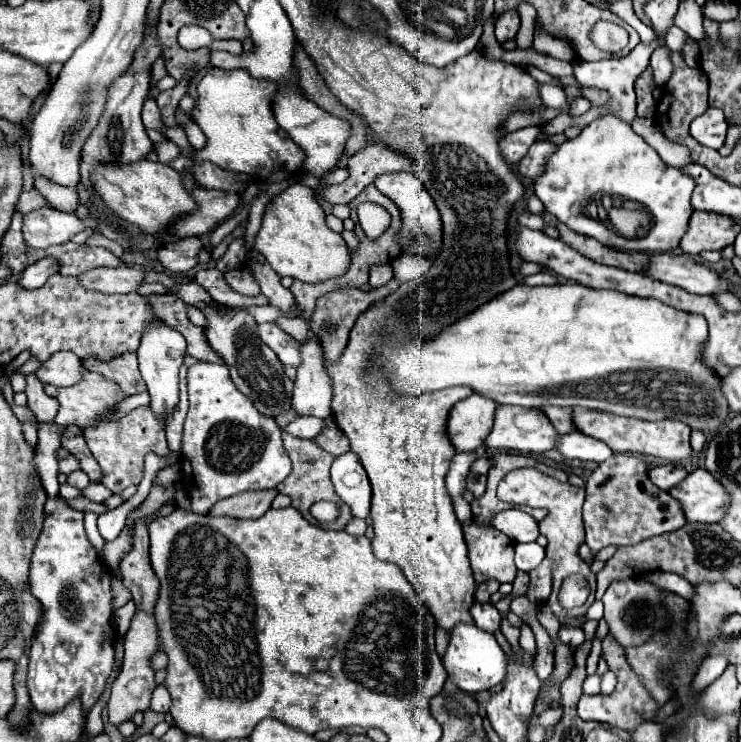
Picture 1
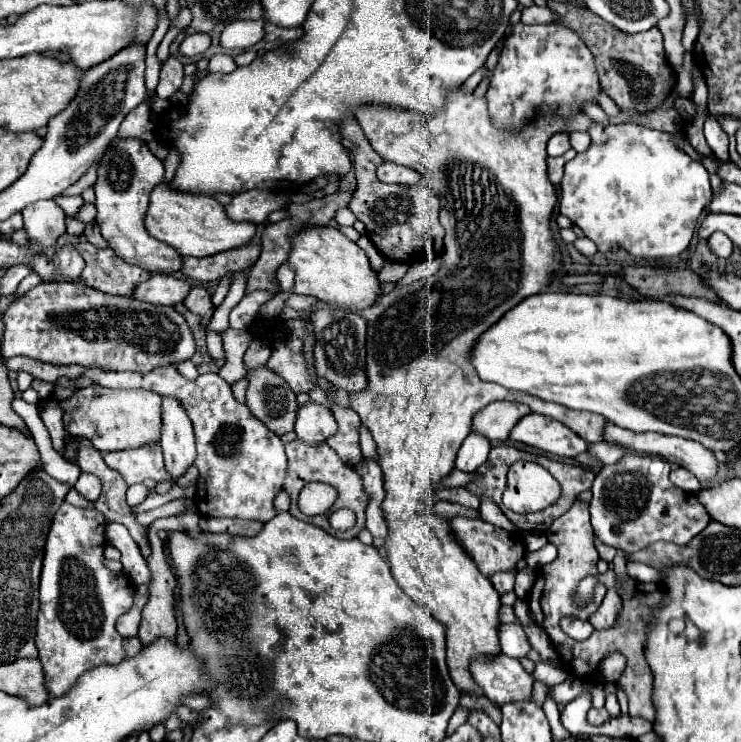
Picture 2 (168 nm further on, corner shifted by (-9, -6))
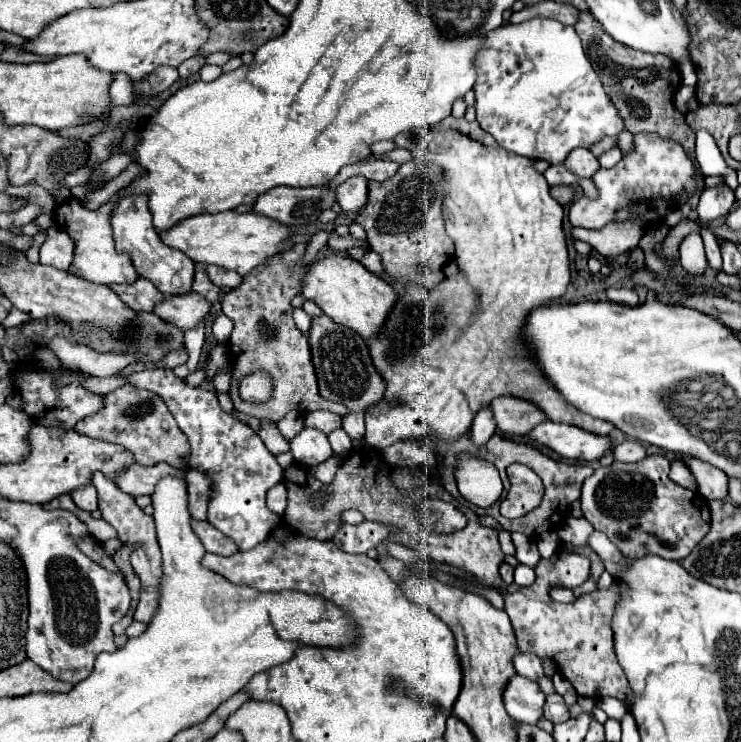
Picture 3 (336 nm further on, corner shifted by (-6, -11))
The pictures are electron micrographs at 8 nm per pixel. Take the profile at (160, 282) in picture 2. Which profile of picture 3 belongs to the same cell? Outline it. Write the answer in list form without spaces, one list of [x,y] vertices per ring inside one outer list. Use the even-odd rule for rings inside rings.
[[[190,292],[186,296],[166,296],[162,304],[154,310],[156,316],[160,316],[164,322],[174,324],[182,332],[196,328],[212,310],[212,302],[208,302],[204,296]]]

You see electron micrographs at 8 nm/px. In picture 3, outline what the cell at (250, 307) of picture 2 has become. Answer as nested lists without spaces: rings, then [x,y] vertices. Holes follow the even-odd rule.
[[[218,316],[214,326],[212,326],[212,336],[216,338],[216,342],[224,344],[228,338],[230,338],[230,332],[232,332],[232,320],[228,316]]]

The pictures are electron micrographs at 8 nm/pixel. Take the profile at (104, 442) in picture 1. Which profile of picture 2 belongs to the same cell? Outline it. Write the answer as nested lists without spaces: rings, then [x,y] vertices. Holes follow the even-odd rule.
[[[157,441],[137,447],[137,449],[107,451],[103,453],[103,459],[107,467],[123,475],[127,485],[169,479],[169,473],[165,469],[165,459],[163,459],[163,453]]]

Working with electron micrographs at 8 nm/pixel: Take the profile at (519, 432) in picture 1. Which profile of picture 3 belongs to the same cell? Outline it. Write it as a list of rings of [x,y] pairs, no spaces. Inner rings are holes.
[[[542,422],[532,432],[530,438],[552,448],[564,458],[570,460],[600,460],[612,446],[610,436],[598,436],[594,432],[586,432],[582,428],[562,424],[562,422]]]

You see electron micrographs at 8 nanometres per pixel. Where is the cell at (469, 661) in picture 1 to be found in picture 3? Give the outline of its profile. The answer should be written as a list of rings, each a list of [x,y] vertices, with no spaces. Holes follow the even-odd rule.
[[[514,676],[504,692],[506,712],[522,724],[536,724],[544,716],[546,694],[540,686],[524,676]]]

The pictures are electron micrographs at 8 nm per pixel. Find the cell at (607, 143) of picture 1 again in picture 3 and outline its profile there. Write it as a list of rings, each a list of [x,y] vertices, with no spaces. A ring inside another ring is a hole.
[[[634,136],[634,152],[624,156],[612,170],[600,168],[592,180],[600,192],[600,198],[590,200],[584,192],[578,192],[568,210],[572,226],[598,230],[612,220],[626,220],[636,216],[630,212],[630,204],[634,202],[650,202],[662,198],[668,204],[676,204],[682,192],[686,192],[690,198],[698,192],[700,184],[703,183],[704,187],[717,186],[724,182],[724,177],[707,176],[700,180],[692,160],[684,154],[680,144],[674,144],[672,140],[658,140],[658,136]]]

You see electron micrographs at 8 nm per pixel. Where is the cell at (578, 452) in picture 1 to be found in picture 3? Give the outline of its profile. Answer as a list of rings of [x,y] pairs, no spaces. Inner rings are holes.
[[[626,440],[614,448],[614,456],[618,462],[638,462],[646,456],[646,448],[638,440]]]

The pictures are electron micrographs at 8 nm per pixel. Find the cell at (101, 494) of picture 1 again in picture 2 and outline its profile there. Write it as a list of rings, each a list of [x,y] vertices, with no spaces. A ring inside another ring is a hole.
[[[143,483],[129,486],[127,490],[127,503],[130,506],[136,506],[142,503],[149,494],[149,488]]]

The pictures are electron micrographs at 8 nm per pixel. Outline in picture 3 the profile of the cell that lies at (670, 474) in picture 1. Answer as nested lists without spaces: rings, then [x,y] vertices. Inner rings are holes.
[[[674,458],[674,460],[672,460],[670,478],[672,478],[676,484],[684,486],[684,488],[690,488],[690,490],[696,490],[696,488],[698,488],[698,484],[696,484],[696,480],[694,480],[694,474],[688,470],[688,466],[682,462],[682,458]]]

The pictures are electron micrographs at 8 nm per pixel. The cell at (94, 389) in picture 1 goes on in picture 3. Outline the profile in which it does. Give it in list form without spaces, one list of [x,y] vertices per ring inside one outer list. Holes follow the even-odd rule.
[[[122,386],[110,392],[104,400],[104,408],[96,412],[94,416],[88,416],[86,420],[80,420],[76,424],[76,432],[90,436],[90,438],[100,438],[106,442],[122,444],[124,448],[128,448],[128,452],[134,454],[136,462],[142,466],[154,466],[158,462],[168,462],[174,468],[190,470],[190,464],[188,464],[190,444],[188,444],[186,434],[178,428],[166,402],[150,390]]]

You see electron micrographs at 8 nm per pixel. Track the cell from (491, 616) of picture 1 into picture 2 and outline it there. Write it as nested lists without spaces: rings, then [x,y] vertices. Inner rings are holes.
[[[501,623],[499,629],[499,643],[501,643],[501,651],[513,659],[521,659],[527,655],[529,651],[529,641],[527,641],[527,635],[525,631],[519,627],[519,625],[507,625],[507,623]]]

